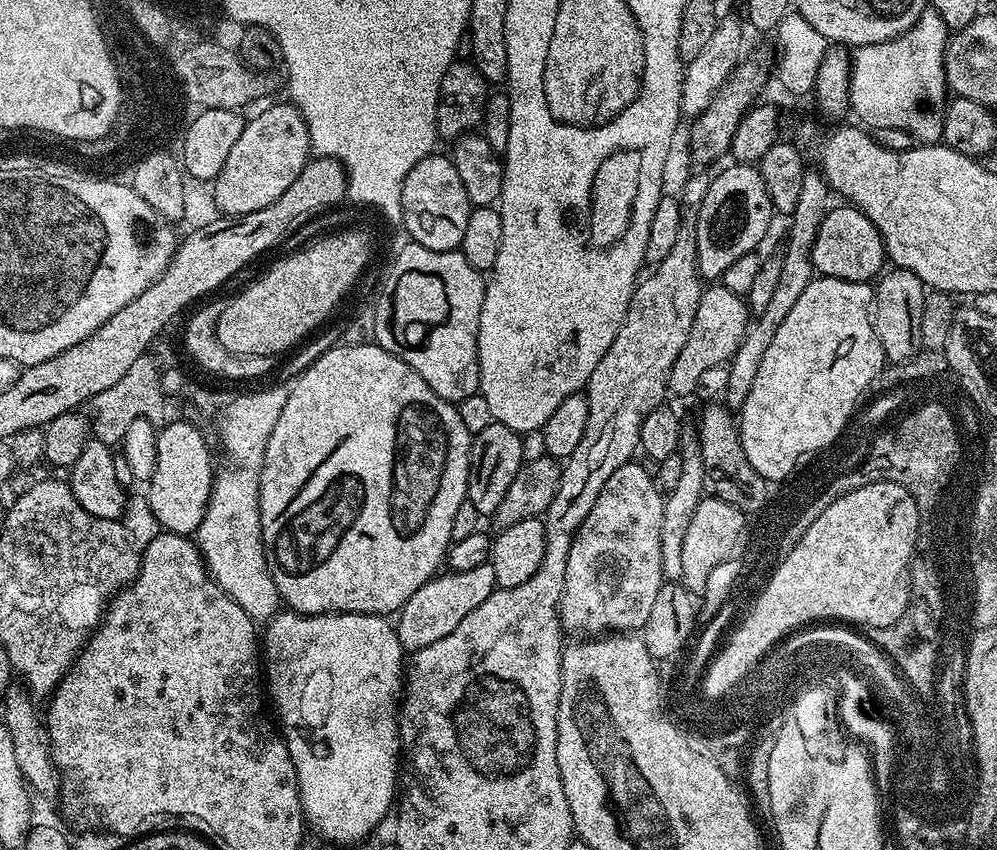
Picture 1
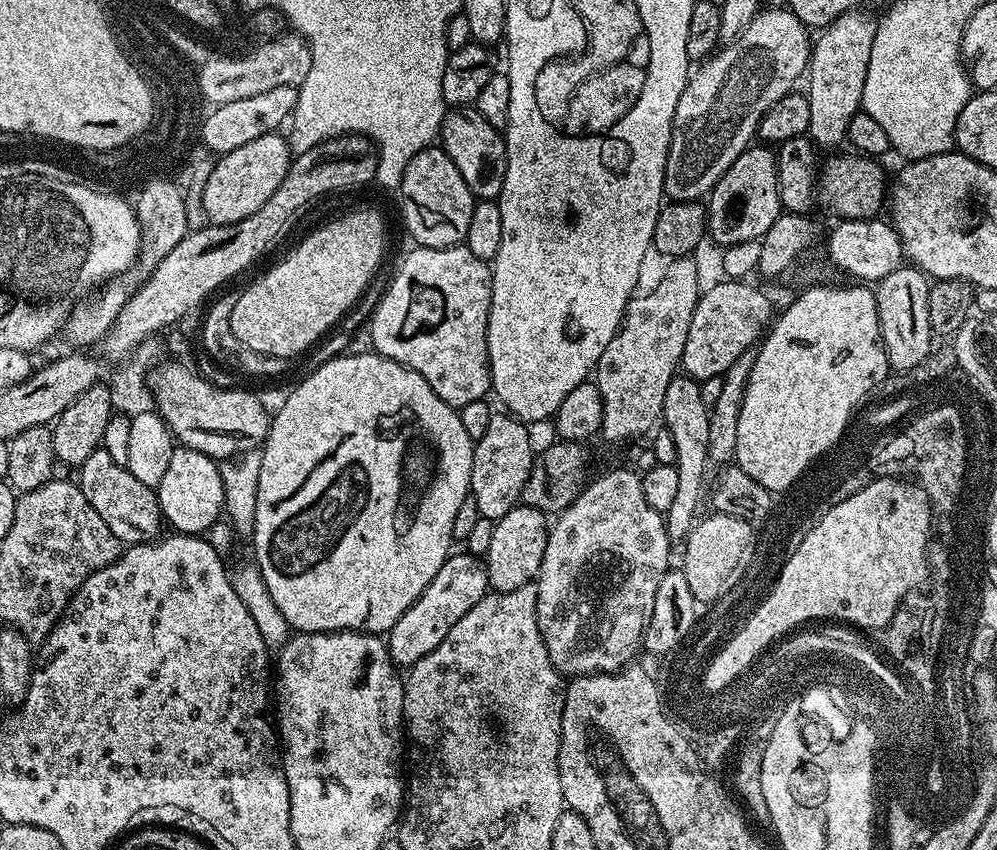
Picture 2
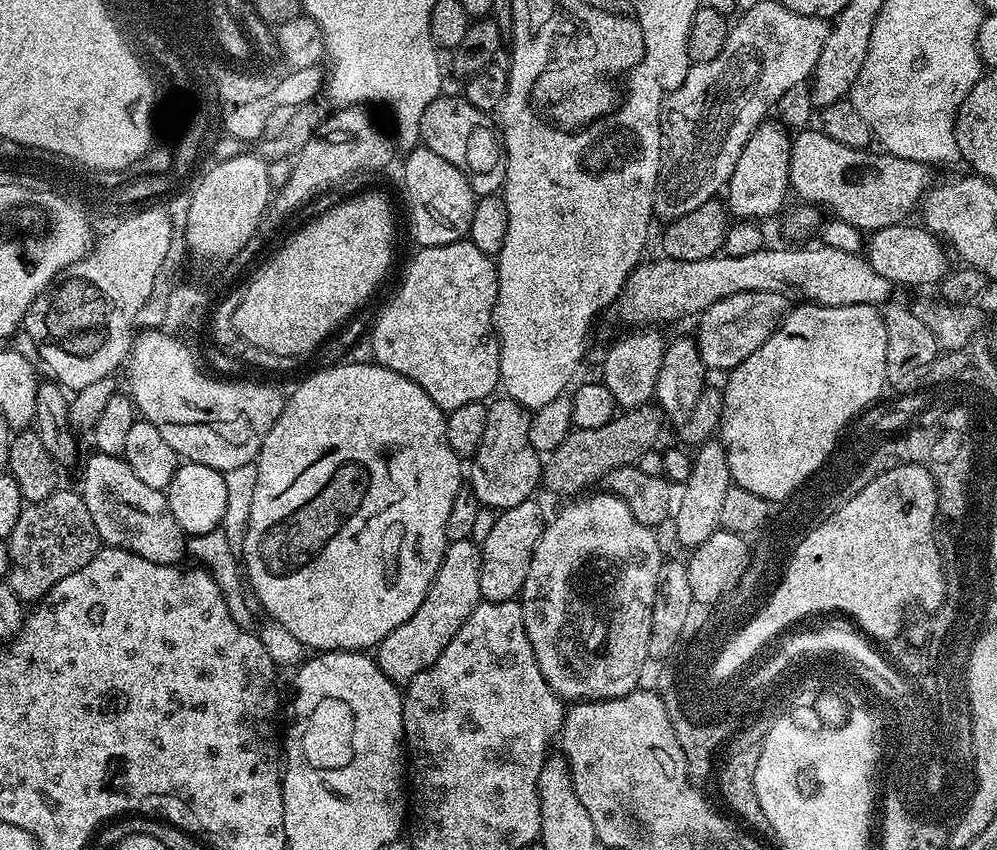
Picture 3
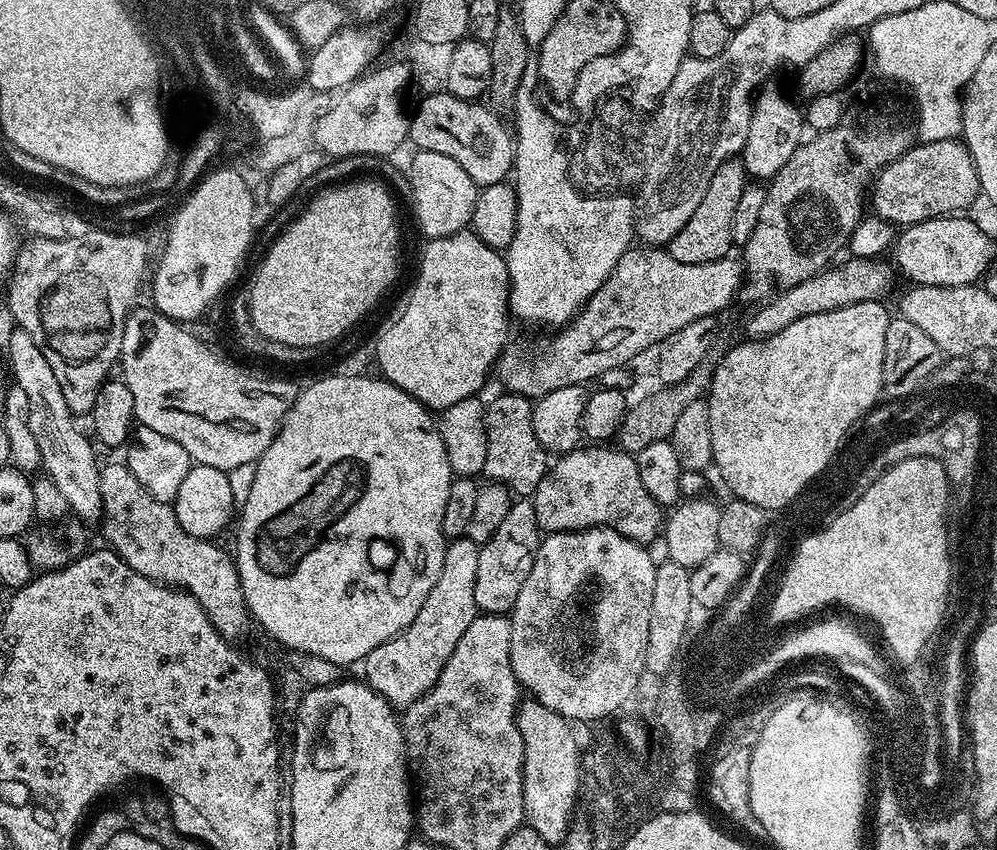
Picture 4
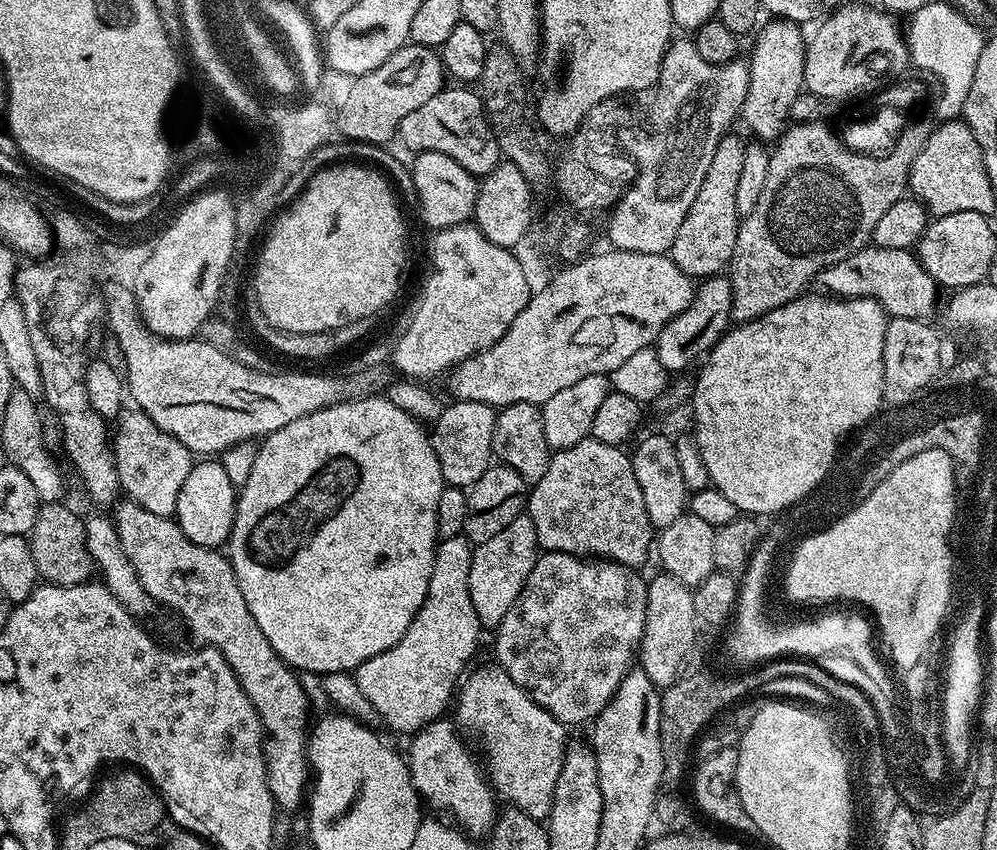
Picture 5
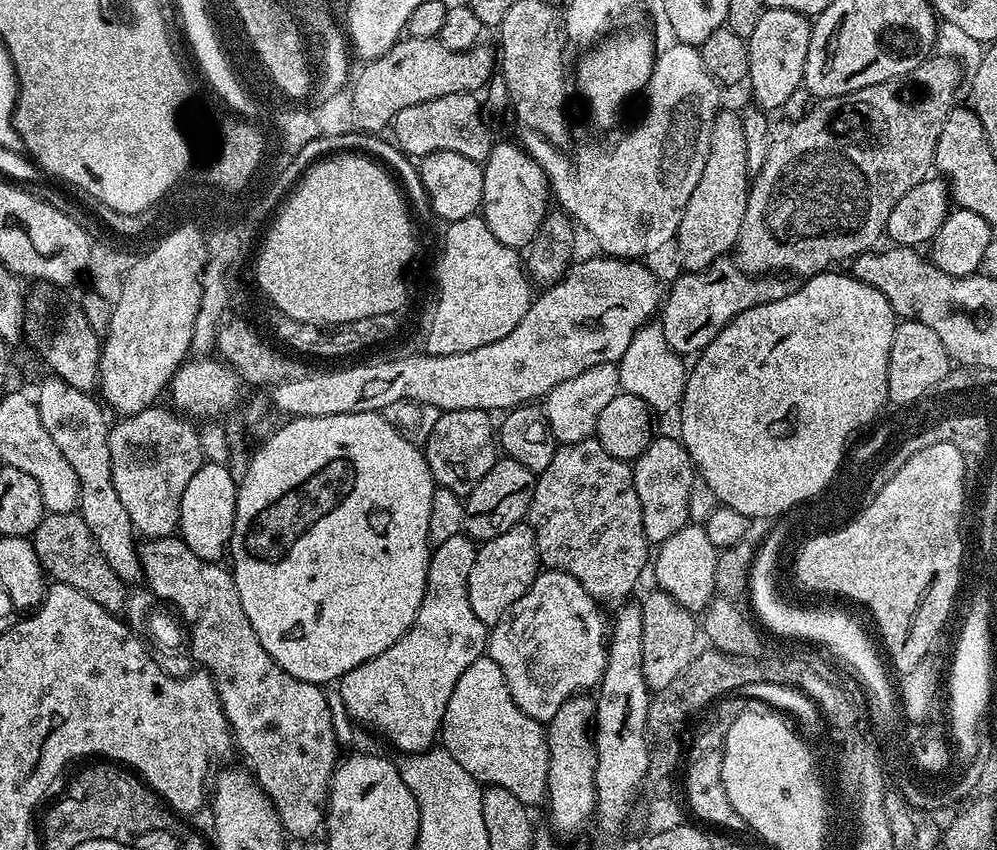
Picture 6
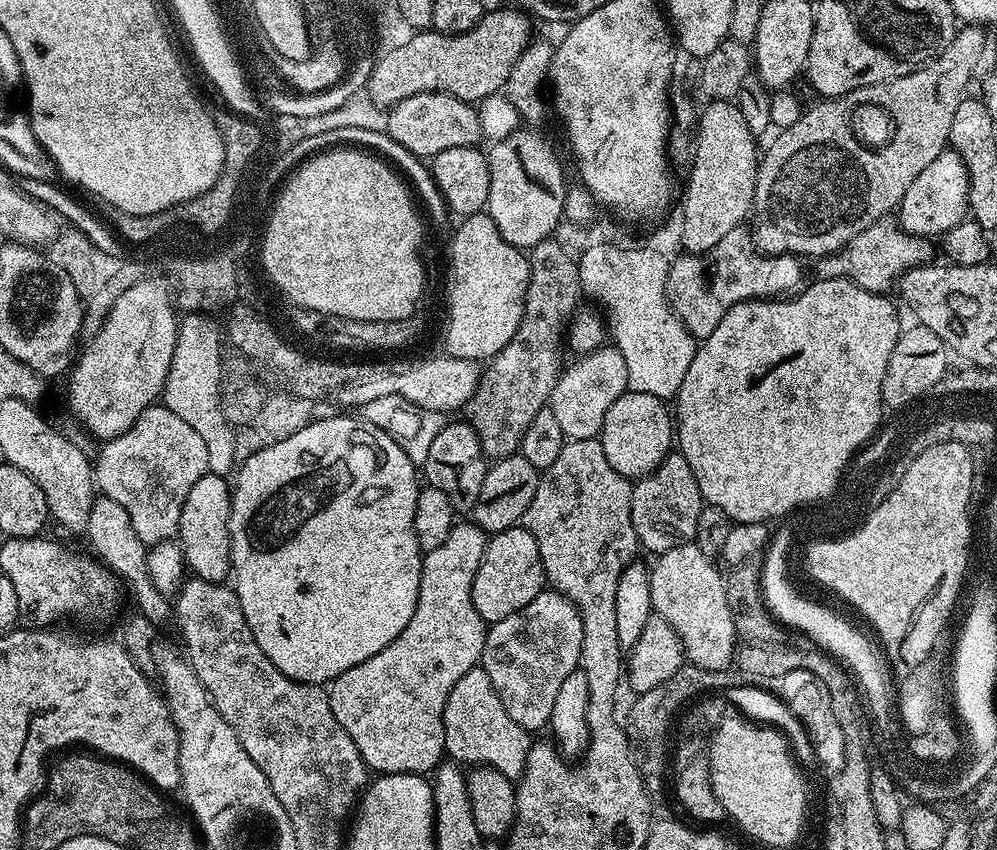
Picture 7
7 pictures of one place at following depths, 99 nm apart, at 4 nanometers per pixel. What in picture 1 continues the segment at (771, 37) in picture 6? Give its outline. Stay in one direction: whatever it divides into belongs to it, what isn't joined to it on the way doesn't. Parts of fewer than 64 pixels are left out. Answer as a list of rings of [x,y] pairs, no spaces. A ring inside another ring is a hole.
[[[735,162],[729,165],[713,180],[707,181],[705,200],[698,212],[696,268],[708,282],[719,281],[720,275],[732,263],[738,262],[742,254],[757,251],[774,217],[770,194],[766,190],[766,182],[762,182],[759,167]]]

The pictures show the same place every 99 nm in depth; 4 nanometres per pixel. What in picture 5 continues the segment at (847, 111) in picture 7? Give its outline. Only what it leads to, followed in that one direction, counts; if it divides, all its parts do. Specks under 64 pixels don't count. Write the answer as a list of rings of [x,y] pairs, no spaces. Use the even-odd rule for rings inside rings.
[[[813,122],[811,124],[792,124],[785,131],[779,140],[775,141],[774,147],[771,149],[772,157],[770,158],[770,171],[766,177],[766,186],[762,190],[762,194],[758,197],[758,206],[754,206],[754,210],[750,210],[750,214],[743,217],[740,221],[740,229],[738,230],[738,242],[734,242],[734,254],[732,255],[732,263],[730,265],[730,279],[732,282],[732,315],[731,319],[736,324],[745,324],[754,318],[762,318],[762,314],[766,314],[770,310],[774,310],[778,306],[782,306],[786,302],[795,300],[797,296],[805,291],[804,288],[809,283],[815,281],[817,274],[822,270],[826,270],[826,266],[834,266],[834,262],[842,262],[842,258],[846,258],[850,254],[854,254],[860,248],[865,247],[871,241],[874,234],[874,226],[878,222],[878,218],[882,218],[882,214],[886,214],[886,210],[890,210],[890,206],[894,206],[894,202],[905,199],[906,189],[908,188],[908,176],[912,172],[912,163],[914,158],[918,158],[918,154],[922,150],[922,146],[926,142],[926,138],[931,134],[933,125],[931,123],[919,122],[917,126],[911,127],[904,139],[899,139],[898,144],[894,146],[894,150],[886,156],[885,160],[863,160],[862,158],[850,158],[842,150],[836,150],[834,146],[835,133],[826,135],[824,130],[824,122]]]

